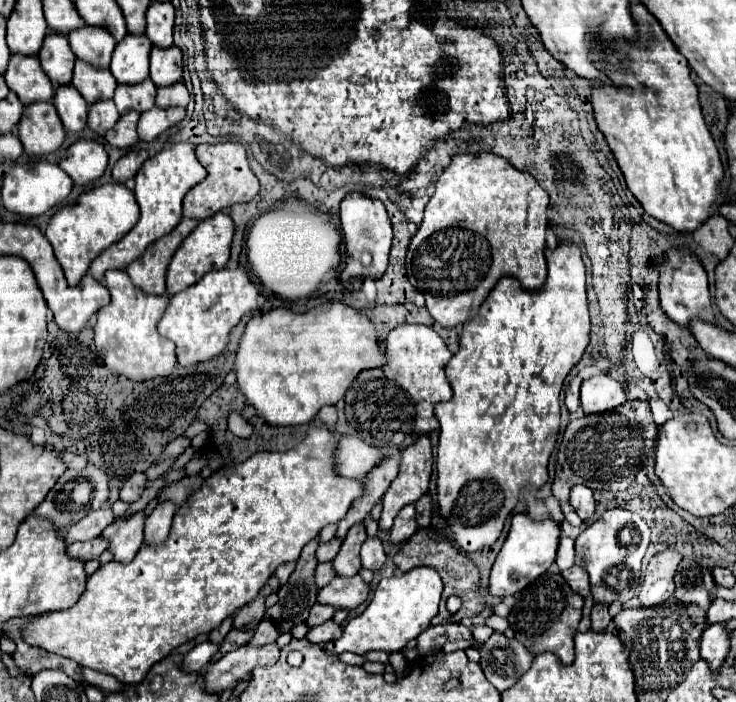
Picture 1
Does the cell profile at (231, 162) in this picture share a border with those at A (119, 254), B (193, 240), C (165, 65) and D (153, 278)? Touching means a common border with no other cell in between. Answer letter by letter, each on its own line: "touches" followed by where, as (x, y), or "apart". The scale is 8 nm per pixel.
A: touches (195, 184)
B: touches (213, 214)
C: apart
D: touches (192, 218)

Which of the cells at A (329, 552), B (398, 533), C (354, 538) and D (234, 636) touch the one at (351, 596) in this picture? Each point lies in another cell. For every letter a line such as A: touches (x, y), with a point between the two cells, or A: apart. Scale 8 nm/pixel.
A: apart
B: apart
C: touches (347, 576)
D: apart

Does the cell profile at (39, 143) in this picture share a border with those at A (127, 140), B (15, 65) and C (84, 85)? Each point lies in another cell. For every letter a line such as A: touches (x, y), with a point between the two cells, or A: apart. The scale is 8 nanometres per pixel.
A: apart
B: touches (38, 101)
C: apart

